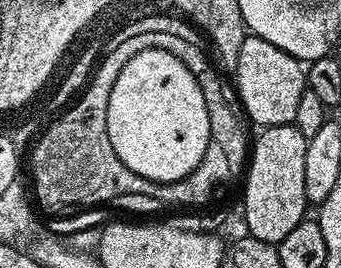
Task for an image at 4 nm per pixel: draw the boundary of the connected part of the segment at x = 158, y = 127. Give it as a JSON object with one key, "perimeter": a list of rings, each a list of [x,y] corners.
{"perimeter":[[[149,48],[138,52],[138,56],[131,58],[126,64],[126,68],[122,68],[122,72],[118,72],[118,80],[114,80],[114,92],[110,92],[110,108],[106,112],[106,124],[108,125],[110,144],[126,168],[132,169],[142,178],[148,178],[150,181],[156,182],[172,182],[186,177],[202,160],[211,139],[210,120],[208,119],[208,109],[206,108],[206,100],[204,99],[202,88],[198,84],[196,77],[188,71],[186,64],[182,64],[182,60],[175,58],[166,48]]]}

